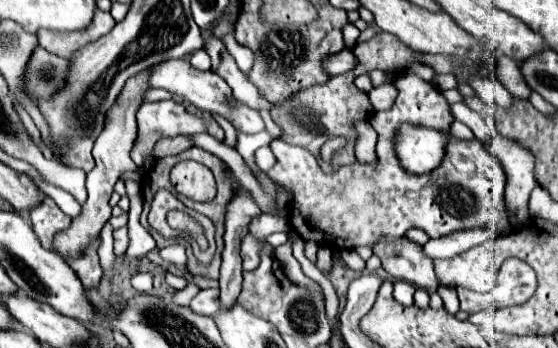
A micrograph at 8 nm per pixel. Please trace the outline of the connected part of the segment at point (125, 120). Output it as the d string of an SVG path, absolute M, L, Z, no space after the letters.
M142 71L142 73L132 75L126 81L124 89L120 91L112 109L108 109L108 113L106 113L106 127L104 127L102 135L96 139L94 149L92 149L96 167L88 173L88 179L86 179L88 201L82 205L82 212L72 220L72 225L68 229L56 233L56 237L54 237L56 241L52 241L52 251L56 255L60 255L64 261L72 259L72 257L80 257L84 253L84 249L92 243L92 239L98 237L100 229L111 217L112 208L108 202L112 191L114 191L114 183L120 179L120 175L124 171L130 169L130 157L128 155L130 155L134 139L136 139L136 111L144 103L144 95L150 89L148 77L150 77L150 71Z

